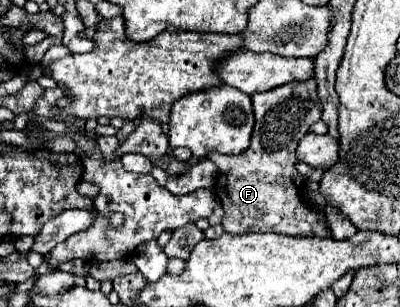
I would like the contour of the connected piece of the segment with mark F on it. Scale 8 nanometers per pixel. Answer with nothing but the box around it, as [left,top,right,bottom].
[208,79,330,237]

